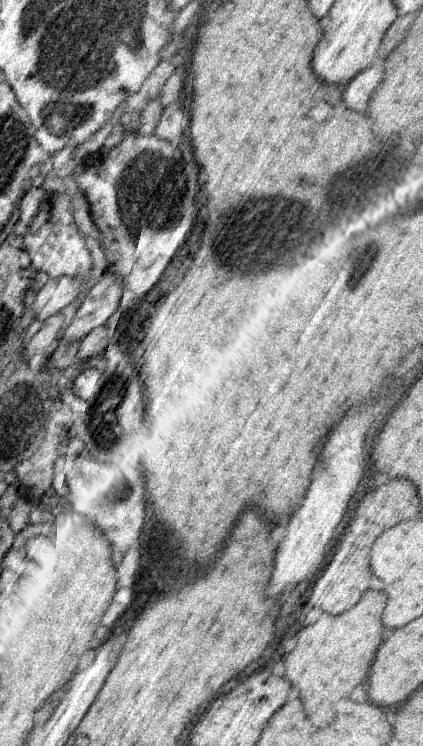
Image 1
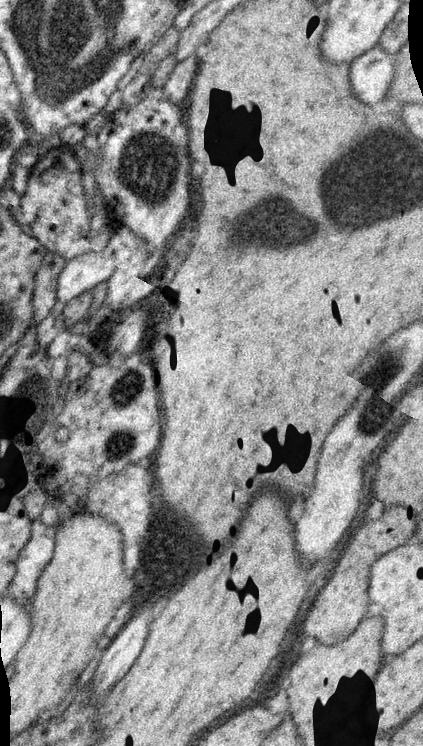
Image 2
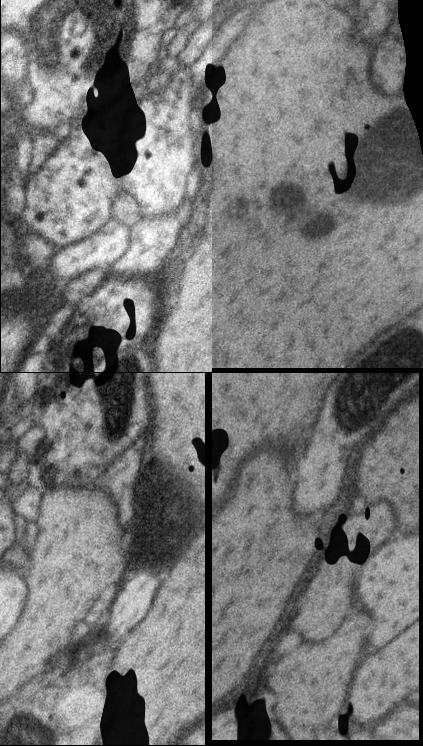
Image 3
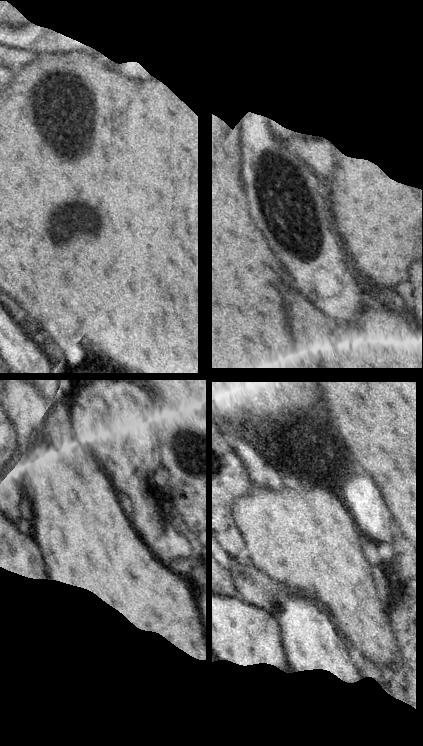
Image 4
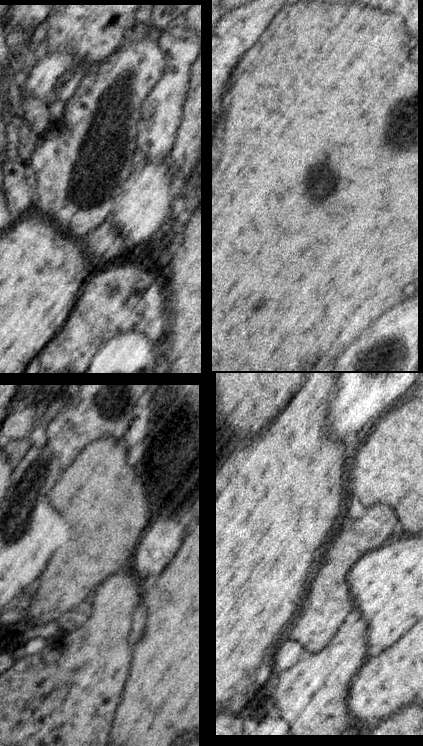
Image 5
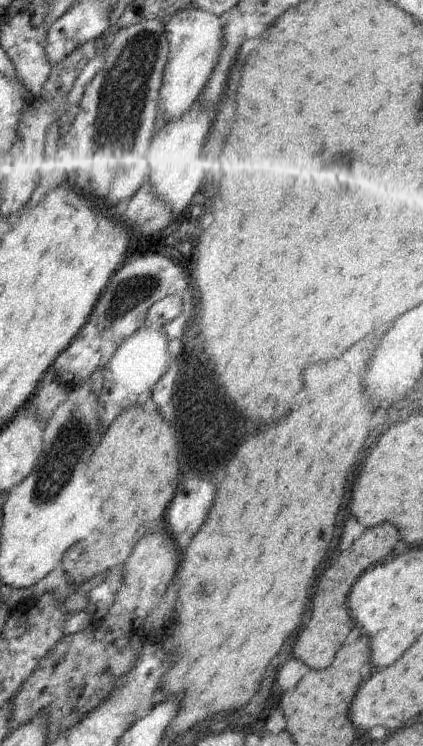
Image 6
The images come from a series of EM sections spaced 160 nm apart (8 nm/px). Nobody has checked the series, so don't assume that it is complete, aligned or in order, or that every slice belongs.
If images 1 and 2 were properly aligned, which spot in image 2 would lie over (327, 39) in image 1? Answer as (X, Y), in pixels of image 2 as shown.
(321, 40)

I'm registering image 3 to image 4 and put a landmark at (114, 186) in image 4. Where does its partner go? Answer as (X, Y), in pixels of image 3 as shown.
(360, 216)

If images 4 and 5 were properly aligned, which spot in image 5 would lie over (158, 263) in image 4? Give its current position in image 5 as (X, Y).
(278, 289)

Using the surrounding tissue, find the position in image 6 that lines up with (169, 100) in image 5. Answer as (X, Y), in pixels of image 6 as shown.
(172, 95)

